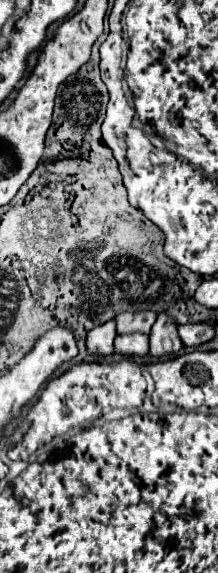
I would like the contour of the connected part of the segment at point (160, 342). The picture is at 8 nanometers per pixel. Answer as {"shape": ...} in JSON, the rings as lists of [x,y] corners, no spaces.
{"shape":[[[161,313],[149,333],[149,355],[151,357],[163,357],[177,353],[183,347],[179,335],[177,335],[177,323]]]}

